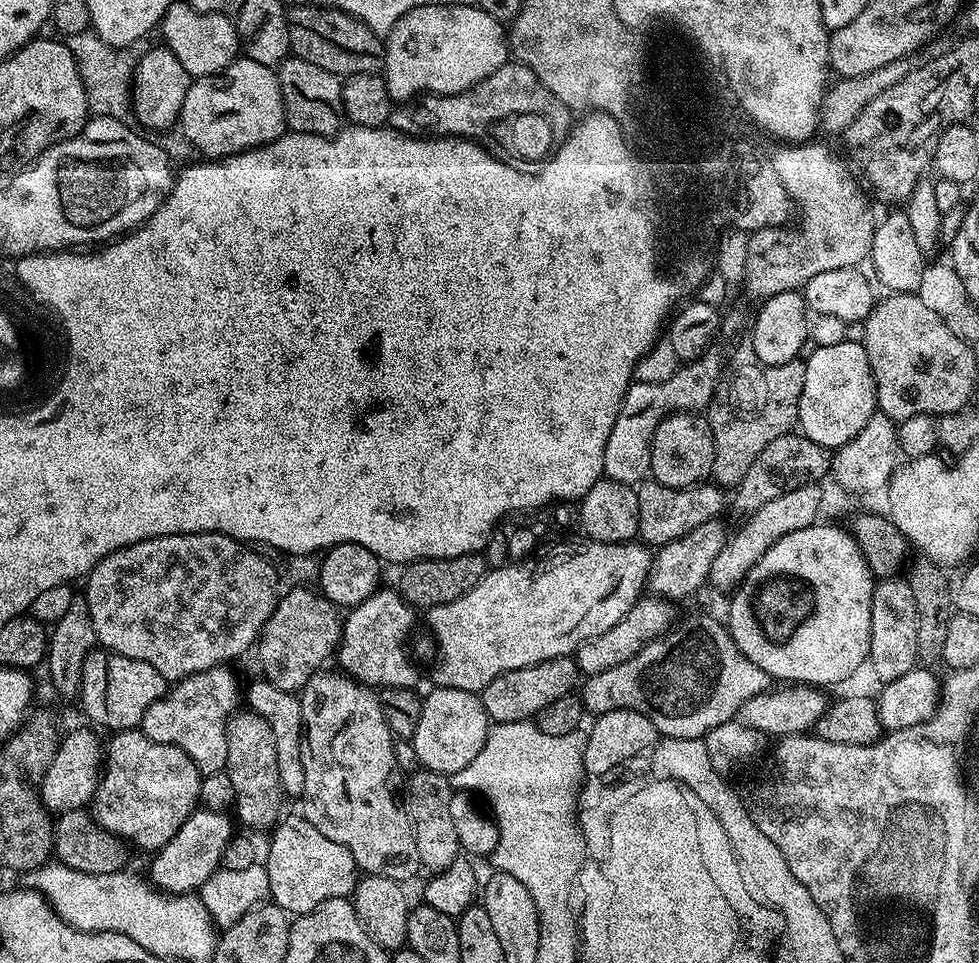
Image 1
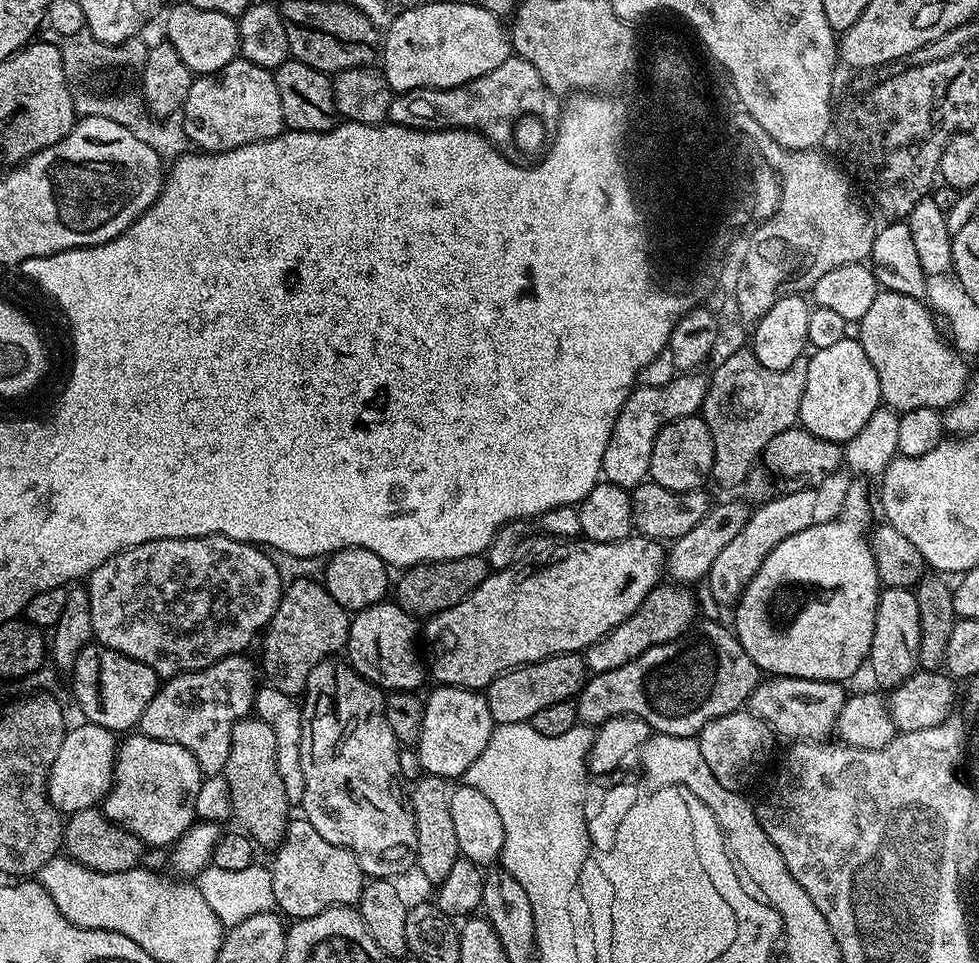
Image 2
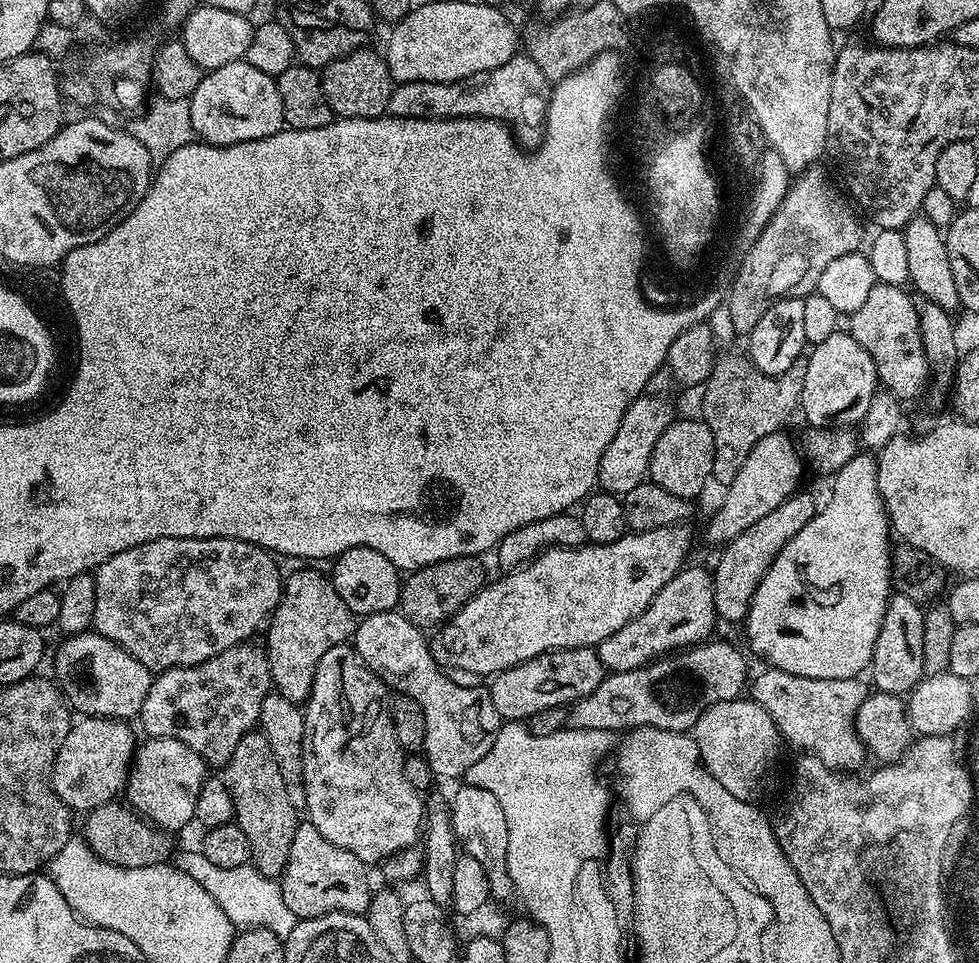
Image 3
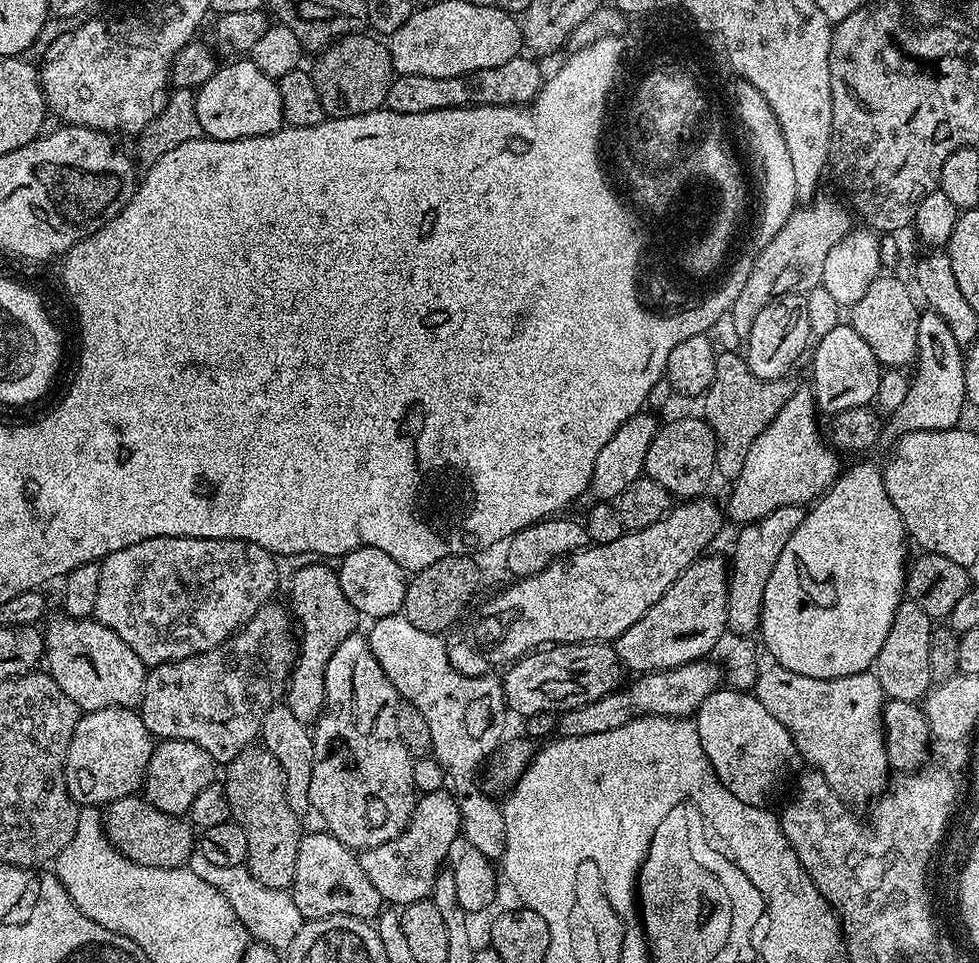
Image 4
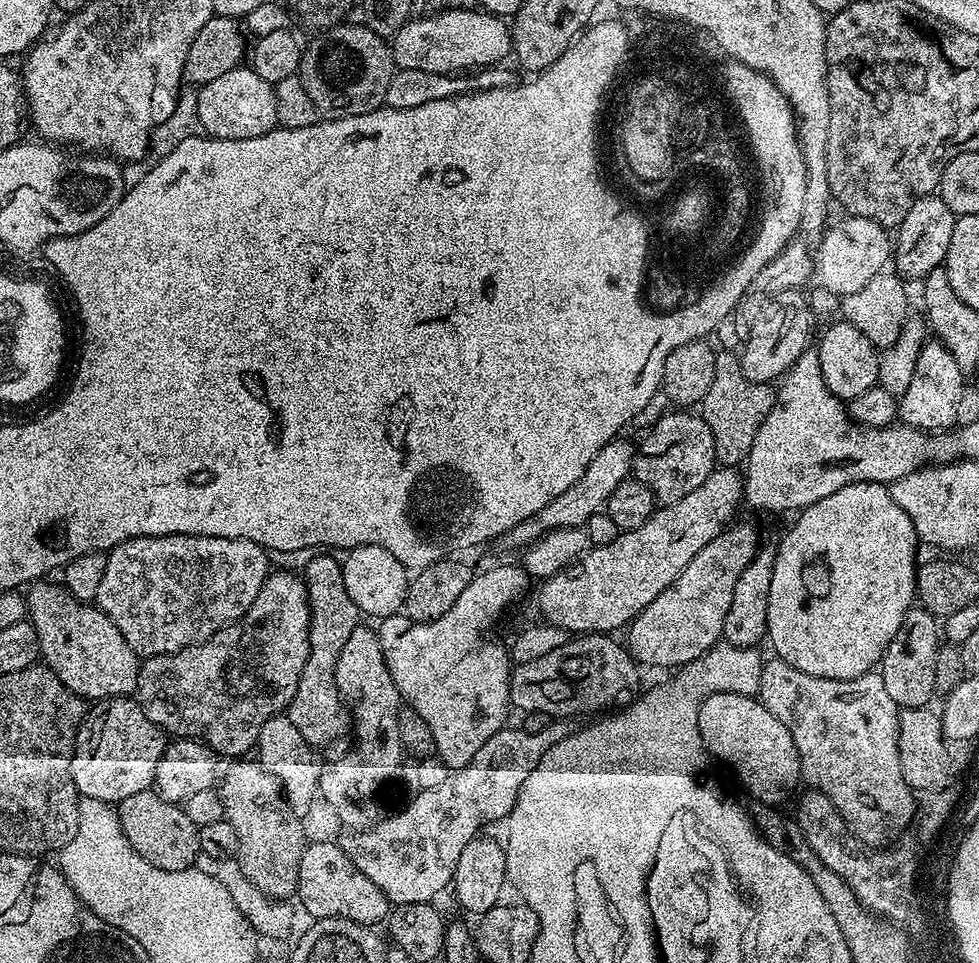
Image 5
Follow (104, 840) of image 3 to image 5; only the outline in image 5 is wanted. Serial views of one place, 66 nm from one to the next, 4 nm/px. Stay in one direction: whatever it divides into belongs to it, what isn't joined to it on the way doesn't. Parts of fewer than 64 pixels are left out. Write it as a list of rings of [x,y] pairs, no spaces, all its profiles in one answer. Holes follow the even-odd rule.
[[[149,790],[142,794],[130,794],[130,798],[120,801],[118,805],[122,834],[126,834],[126,842],[150,866],[158,866],[158,870],[167,872],[185,872],[193,867],[201,856],[200,830],[186,818],[183,807],[166,802],[159,792]]]

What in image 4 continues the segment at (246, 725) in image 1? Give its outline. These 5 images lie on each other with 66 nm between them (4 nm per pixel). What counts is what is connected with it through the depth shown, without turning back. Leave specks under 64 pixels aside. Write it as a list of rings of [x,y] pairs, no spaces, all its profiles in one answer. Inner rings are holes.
[[[249,746],[243,748],[223,769],[222,783],[230,802],[232,819],[246,830],[246,866],[250,874],[254,874],[254,878],[266,886],[291,889],[302,827],[301,817],[288,804],[282,766],[267,748]]]

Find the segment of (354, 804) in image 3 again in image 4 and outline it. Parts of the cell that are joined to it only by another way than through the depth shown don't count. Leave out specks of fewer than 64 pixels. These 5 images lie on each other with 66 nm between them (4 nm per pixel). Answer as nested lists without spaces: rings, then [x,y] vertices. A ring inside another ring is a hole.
[[[354,631],[342,642],[338,650],[330,654],[324,674],[324,700],[326,710],[321,711],[311,725],[312,769],[310,770],[311,811],[324,819],[323,827],[338,842],[353,850],[382,846],[404,833],[412,812],[416,809],[418,793],[412,773],[413,757],[409,756],[394,723],[394,710],[402,703],[394,682],[386,678],[386,670],[378,666],[378,660],[368,645],[367,635]]]

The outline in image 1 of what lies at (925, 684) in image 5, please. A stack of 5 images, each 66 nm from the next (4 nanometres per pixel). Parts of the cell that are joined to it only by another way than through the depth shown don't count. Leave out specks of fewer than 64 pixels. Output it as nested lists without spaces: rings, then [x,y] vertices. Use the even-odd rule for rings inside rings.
[[[884,578],[872,589],[872,605],[870,606],[870,650],[868,660],[870,668],[876,671],[880,682],[889,684],[894,678],[902,678],[902,674],[910,674],[910,670],[917,667],[918,657],[918,618],[914,606],[914,594],[910,591],[907,579]]]

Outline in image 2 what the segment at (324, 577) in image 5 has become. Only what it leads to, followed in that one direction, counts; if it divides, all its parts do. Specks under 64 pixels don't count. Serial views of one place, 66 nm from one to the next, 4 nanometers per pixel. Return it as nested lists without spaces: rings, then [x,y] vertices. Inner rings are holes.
[[[319,579],[316,580],[296,580],[293,584],[289,583],[284,589],[283,596],[278,602],[278,610],[274,610],[274,614],[270,618],[267,628],[262,633],[262,641],[264,640],[264,672],[262,668],[262,676],[264,676],[271,687],[282,690],[282,694],[296,698],[301,695],[306,686],[306,682],[310,678],[310,670],[314,670],[314,666],[318,662],[329,659],[333,654],[345,647],[348,643],[348,625],[350,623],[350,613],[338,602],[334,602],[334,598],[330,598],[330,594],[324,589],[323,583]]]

